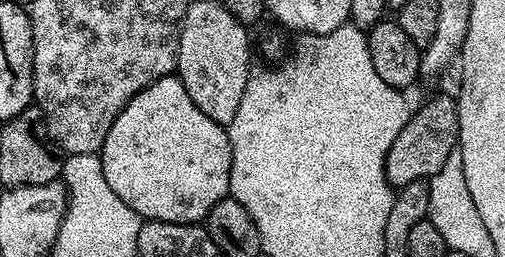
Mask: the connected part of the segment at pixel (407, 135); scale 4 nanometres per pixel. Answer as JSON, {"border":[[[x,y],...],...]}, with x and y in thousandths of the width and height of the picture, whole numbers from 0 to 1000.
{"border":[[[895,366],[865,370],[846,389],[828,432],[824,420],[798,502],[790,502],[790,533],[782,533],[762,615],[762,696],[772,728],[792,735],[808,712],[848,704],[869,677],[893,588],[907,576],[907,502],[905,393]]]}

